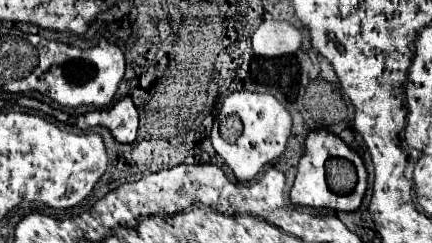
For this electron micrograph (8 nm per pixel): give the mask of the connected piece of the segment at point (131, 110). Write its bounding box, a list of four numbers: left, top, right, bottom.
[81,97,139,143]

